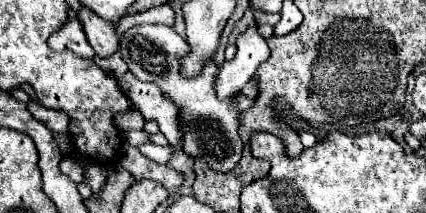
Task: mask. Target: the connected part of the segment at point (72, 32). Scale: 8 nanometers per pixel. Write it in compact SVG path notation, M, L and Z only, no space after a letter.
M69 20L61 30L57 30L51 38L49 38L49 46L53 50L73 50L77 56L81 58L93 58L95 52L93 48L87 44L87 36L83 32L83 26L79 24L79 20Z

